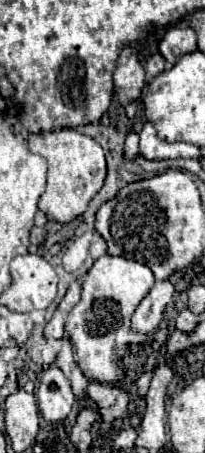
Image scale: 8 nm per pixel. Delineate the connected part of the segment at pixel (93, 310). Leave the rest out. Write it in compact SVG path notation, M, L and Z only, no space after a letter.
M102 255L88 269L82 283L82 299L70 311L66 321L66 333L76 347L76 363L86 379L116 383L124 377L118 369L118 361L126 353L128 345L144 341L144 335L130 331L130 317L152 285L154 273L146 265L124 257Z

